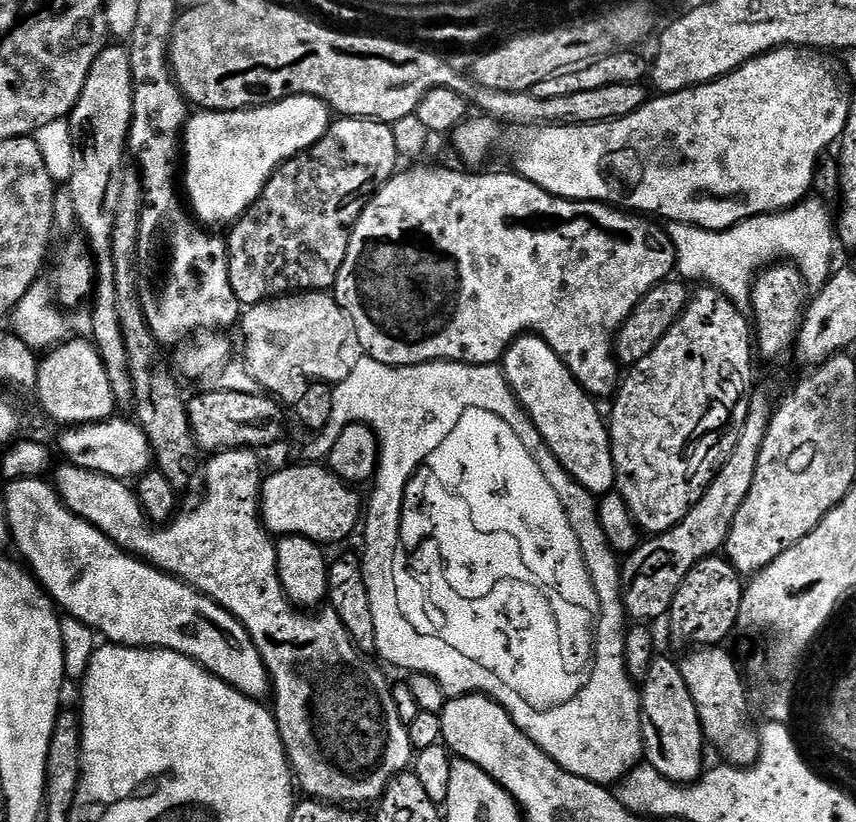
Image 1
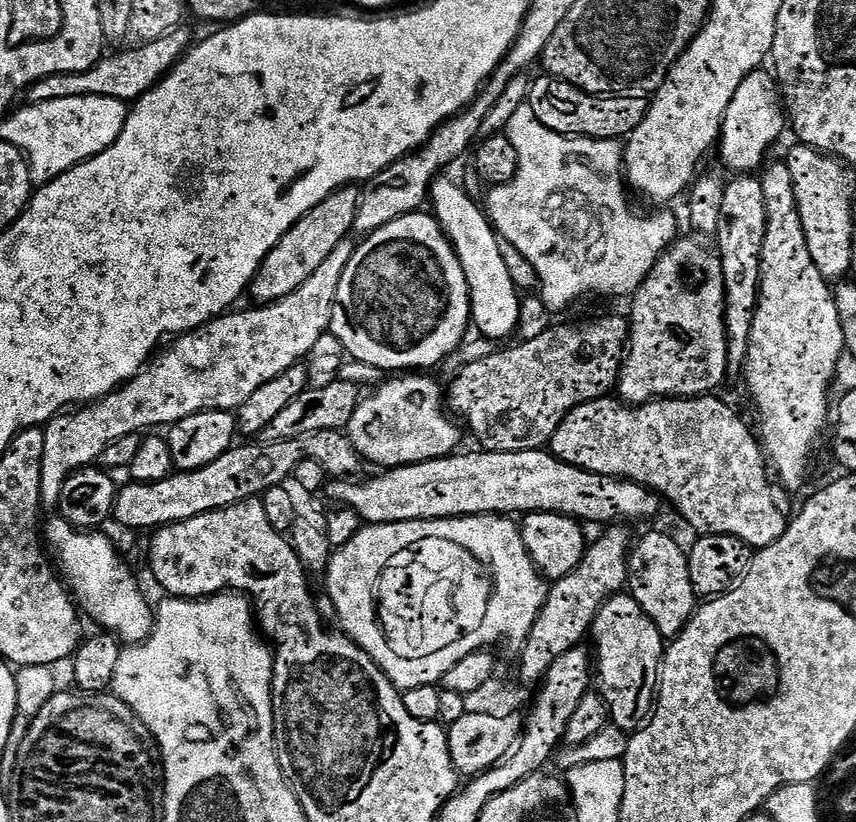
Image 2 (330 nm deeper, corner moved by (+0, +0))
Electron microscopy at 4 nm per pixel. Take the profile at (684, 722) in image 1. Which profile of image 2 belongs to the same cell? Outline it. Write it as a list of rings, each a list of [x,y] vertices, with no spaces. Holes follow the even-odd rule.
[[[630,594],[612,596],[602,606],[592,624],[590,640],[596,643],[594,648],[594,684],[598,694],[608,703],[611,723],[626,733],[639,732],[652,718],[654,701],[658,695],[660,669],[664,663],[666,638],[654,626],[652,619],[642,610],[642,606]]]

